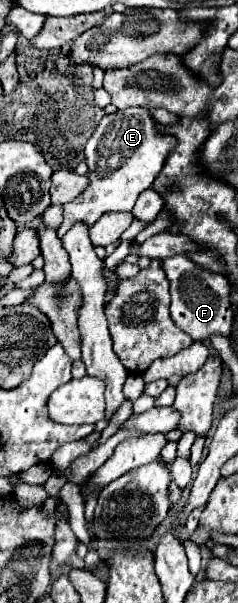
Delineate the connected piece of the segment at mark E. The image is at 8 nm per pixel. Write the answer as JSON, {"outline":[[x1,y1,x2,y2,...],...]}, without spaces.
{"outline":[[126,108,106,114,84,150,88,186,76,200,64,204,64,220,58,228,58,238,62,238,76,222,84,222,92,228,102,214,132,212,136,198,150,188,160,174,172,146,176,146,174,138,156,134,156,120,148,114,148,108]]}

